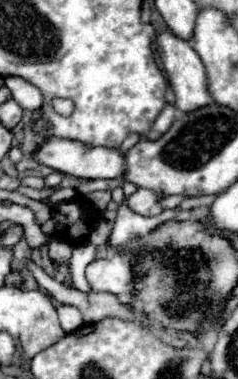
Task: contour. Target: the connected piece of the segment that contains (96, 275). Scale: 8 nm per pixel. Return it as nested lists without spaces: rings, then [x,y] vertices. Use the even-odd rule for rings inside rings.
[[[113,253],[107,259],[89,263],[87,281],[93,291],[109,291],[113,295],[133,293],[131,285],[131,257]]]

